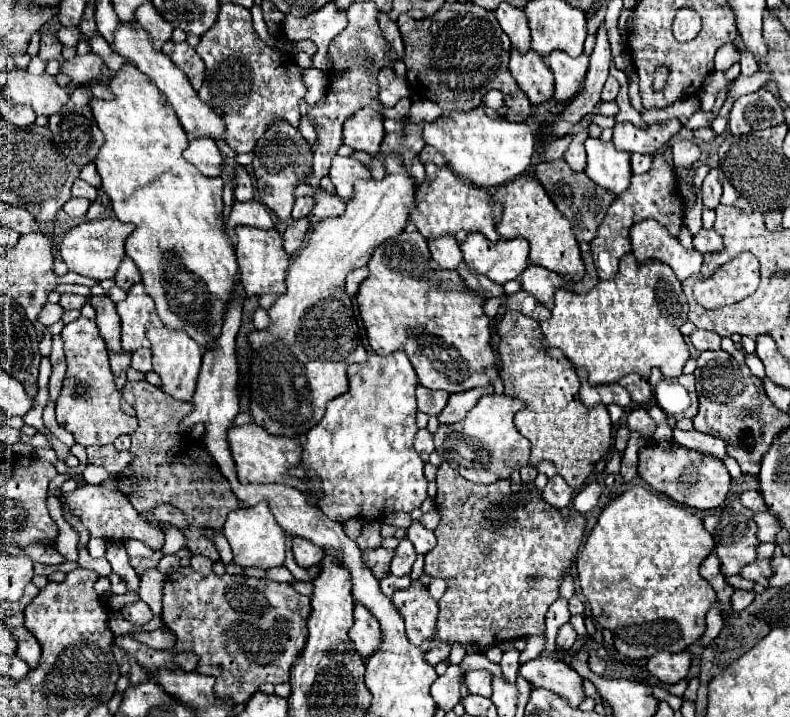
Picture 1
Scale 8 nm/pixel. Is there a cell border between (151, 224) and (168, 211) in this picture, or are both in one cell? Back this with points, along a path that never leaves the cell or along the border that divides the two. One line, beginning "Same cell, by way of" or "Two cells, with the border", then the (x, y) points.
Same cell, by way of (163, 222)

